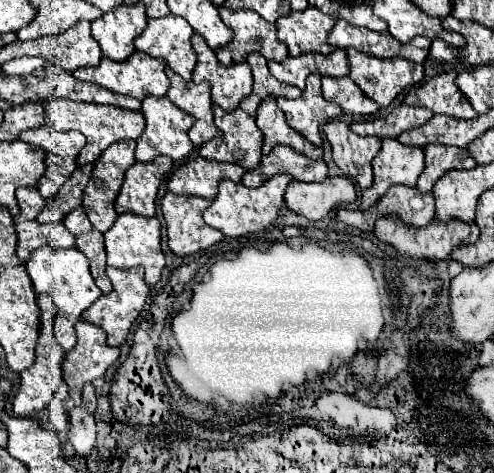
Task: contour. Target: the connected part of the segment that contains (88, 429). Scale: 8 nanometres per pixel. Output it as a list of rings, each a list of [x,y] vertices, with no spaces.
[[[86,383],[82,391],[82,405],[72,407],[68,413],[70,417],[68,443],[74,447],[76,455],[86,455],[94,447],[94,439],[96,439],[94,411],[96,411],[96,393],[94,387]]]

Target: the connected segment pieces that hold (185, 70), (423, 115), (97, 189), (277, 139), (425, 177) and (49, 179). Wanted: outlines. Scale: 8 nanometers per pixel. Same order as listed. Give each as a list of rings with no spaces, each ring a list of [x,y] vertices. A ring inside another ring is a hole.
[[[166,15],[162,19],[148,19],[148,27],[134,43],[138,51],[164,59],[172,71],[190,81],[196,65],[196,53],[190,45],[192,33],[194,31],[182,17]]]
[[[398,105],[394,107],[384,119],[372,121],[372,123],[352,123],[352,131],[358,135],[378,135],[378,137],[398,137],[404,131],[416,129],[432,119],[430,109],[422,107],[410,107],[410,105]]]
[[[116,141],[114,145],[110,145],[100,157],[98,161],[94,163],[94,171],[90,175],[90,181],[84,189],[84,195],[82,195],[82,207],[92,223],[94,229],[106,233],[114,221],[116,221],[116,211],[114,211],[114,199],[116,195],[120,193],[120,187],[122,187],[122,181],[124,181],[124,173],[130,165],[134,165],[134,149],[136,149],[136,141]]]
[[[266,97],[266,101],[262,101],[262,105],[258,107],[256,125],[264,133],[262,153],[270,153],[270,149],[274,145],[284,143],[284,145],[296,149],[298,153],[302,153],[310,159],[322,159],[322,149],[320,147],[312,145],[308,139],[306,139],[306,147],[304,147],[304,137],[298,131],[290,129],[290,125],[284,119],[284,113],[278,109],[274,97]]]
[[[430,143],[424,147],[426,153],[426,169],[418,177],[416,187],[422,193],[432,191],[434,183],[452,169],[472,169],[476,167],[476,161],[470,157],[468,149],[462,147],[450,147],[442,143]]]
[[[42,125],[24,131],[20,139],[30,145],[38,145],[46,151],[46,171],[36,187],[44,199],[54,197],[54,193],[58,193],[62,183],[74,173],[76,157],[80,149],[86,145],[86,137],[78,131],[58,133],[48,125]]]

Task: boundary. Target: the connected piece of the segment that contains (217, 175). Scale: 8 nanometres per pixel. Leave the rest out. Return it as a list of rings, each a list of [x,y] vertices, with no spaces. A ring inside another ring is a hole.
[[[194,151],[188,163],[180,165],[174,173],[168,175],[168,189],[178,195],[202,195],[206,199],[214,199],[218,193],[218,181],[230,179],[238,183],[246,169],[232,163],[208,161]]]

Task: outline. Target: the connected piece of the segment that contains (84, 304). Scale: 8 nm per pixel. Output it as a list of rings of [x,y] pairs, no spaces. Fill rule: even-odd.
[[[40,247],[30,255],[30,261],[26,263],[28,277],[32,279],[36,293],[48,293],[56,303],[56,319],[54,319],[54,337],[60,343],[64,351],[70,351],[76,345],[76,331],[74,325],[80,319],[80,315],[102,295],[102,291],[96,287],[86,257],[76,249],[52,249],[52,247]]]

